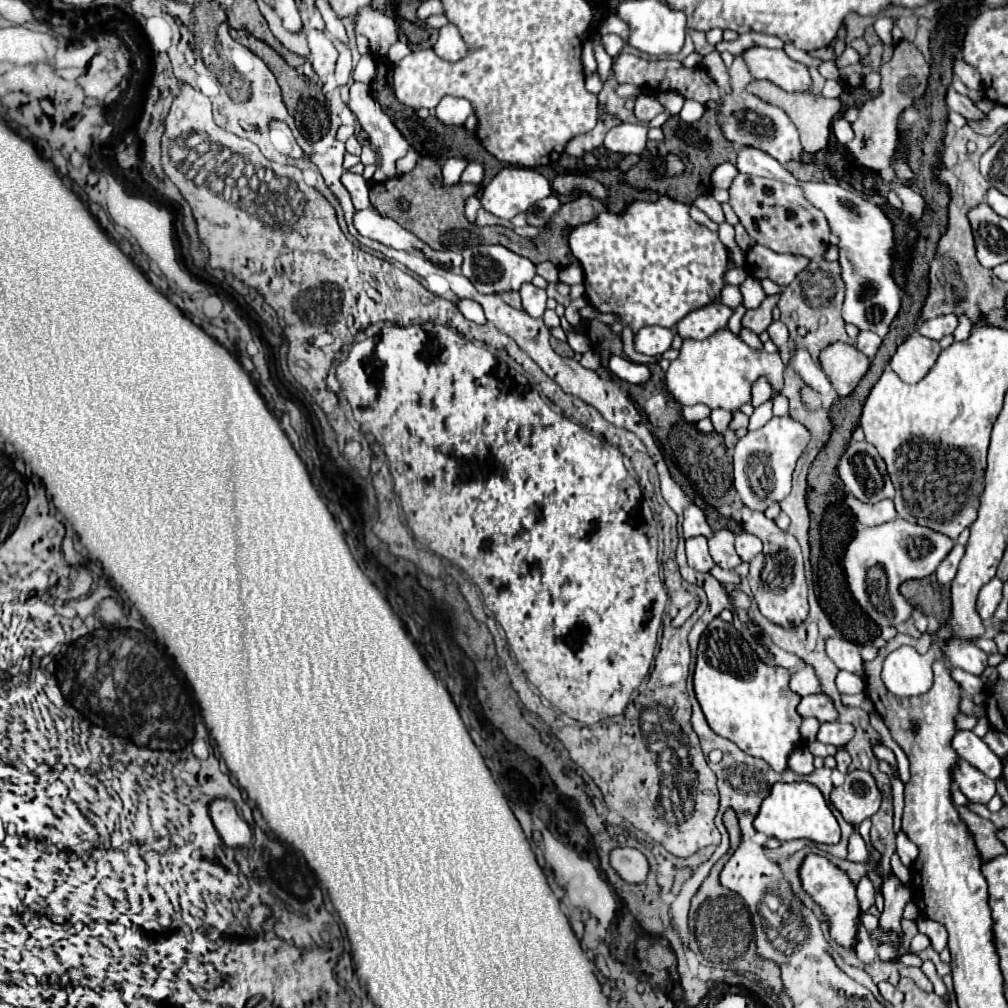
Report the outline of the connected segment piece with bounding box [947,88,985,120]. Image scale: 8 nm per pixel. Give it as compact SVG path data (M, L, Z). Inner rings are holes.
M949 88L949 92L947 92L947 106L951 110L959 112L961 116L965 116L967 120L983 120L985 118L983 110L979 110L967 96L957 94L953 88Z

